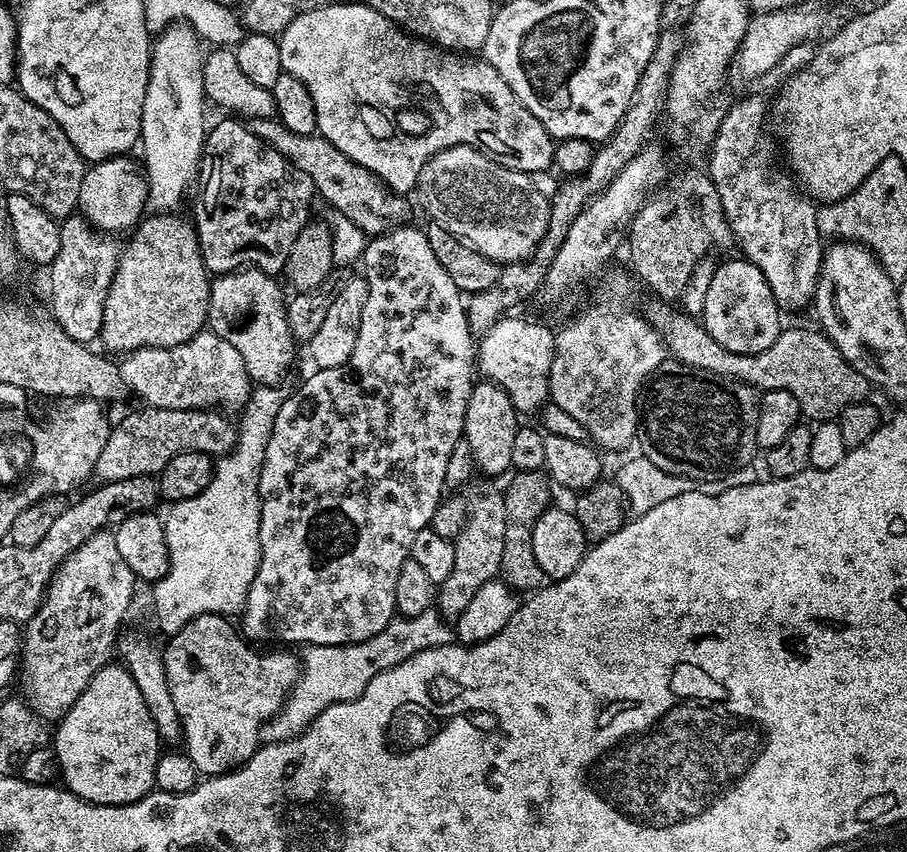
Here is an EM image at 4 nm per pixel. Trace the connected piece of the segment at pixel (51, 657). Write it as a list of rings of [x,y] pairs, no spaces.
[[[112,530],[95,532],[52,575],[40,609],[22,632],[22,696],[45,721],[56,722],[67,714],[82,690],[90,686],[94,674],[104,667],[104,651],[111,644],[113,647],[120,619],[132,604],[132,584],[132,571],[118,554]]]

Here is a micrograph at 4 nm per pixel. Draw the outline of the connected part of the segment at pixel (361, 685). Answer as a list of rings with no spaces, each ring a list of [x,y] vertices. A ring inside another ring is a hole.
[[[431,607],[417,616],[397,615],[381,632],[357,644],[314,644],[305,647],[300,679],[296,681],[292,695],[284,701],[283,709],[260,729],[261,741],[279,744],[282,740],[292,740],[305,732],[316,716],[331,704],[357,700],[379,672],[393,668],[401,660],[422,650],[438,648],[442,644],[453,643],[453,640],[454,632],[449,621]]]

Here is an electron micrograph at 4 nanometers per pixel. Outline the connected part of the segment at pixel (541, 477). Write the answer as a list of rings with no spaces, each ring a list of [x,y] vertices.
[[[541,469],[515,471],[507,486],[503,489],[503,510],[505,511],[505,538],[503,539],[501,579],[518,592],[537,591],[546,580],[544,571],[538,565],[533,554],[533,530],[537,520],[549,507],[550,490],[547,475]]]

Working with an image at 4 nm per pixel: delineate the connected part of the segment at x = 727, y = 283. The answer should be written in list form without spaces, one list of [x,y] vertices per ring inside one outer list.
[[[735,258],[717,263],[714,274],[710,278],[710,290],[706,290],[706,302],[702,313],[704,329],[717,342],[722,342],[726,350],[734,350],[742,354],[758,354],[778,338],[782,331],[780,324],[781,309],[776,303],[774,294],[762,278],[762,270],[749,260]]]

